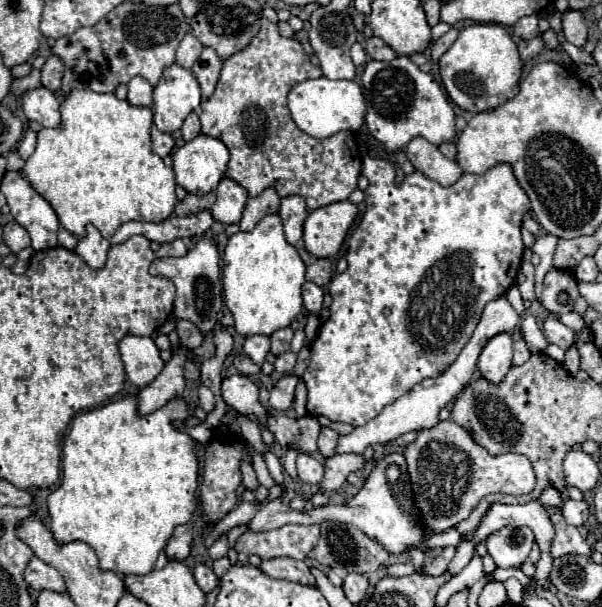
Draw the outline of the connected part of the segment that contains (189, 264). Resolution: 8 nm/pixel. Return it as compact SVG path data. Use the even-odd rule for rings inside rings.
M203 237L185 257L165 257L165 259L155 259L151 263L151 275L159 275L169 279L177 287L177 299L175 299L175 309L173 315L177 319L187 319L191 321L203 335L209 335L217 321L219 313L223 309L223 299L221 299L221 267L219 267L219 253L217 247L211 239Z

